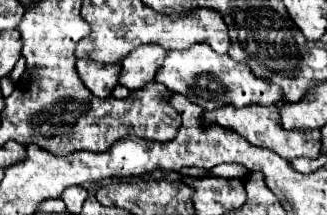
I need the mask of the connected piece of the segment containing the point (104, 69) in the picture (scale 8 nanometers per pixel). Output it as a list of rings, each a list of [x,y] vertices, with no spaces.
[[[77,61],[77,73],[79,79],[85,83],[85,87],[95,93],[97,97],[109,97],[111,89],[119,83],[121,65],[119,63],[95,63],[95,61]]]

